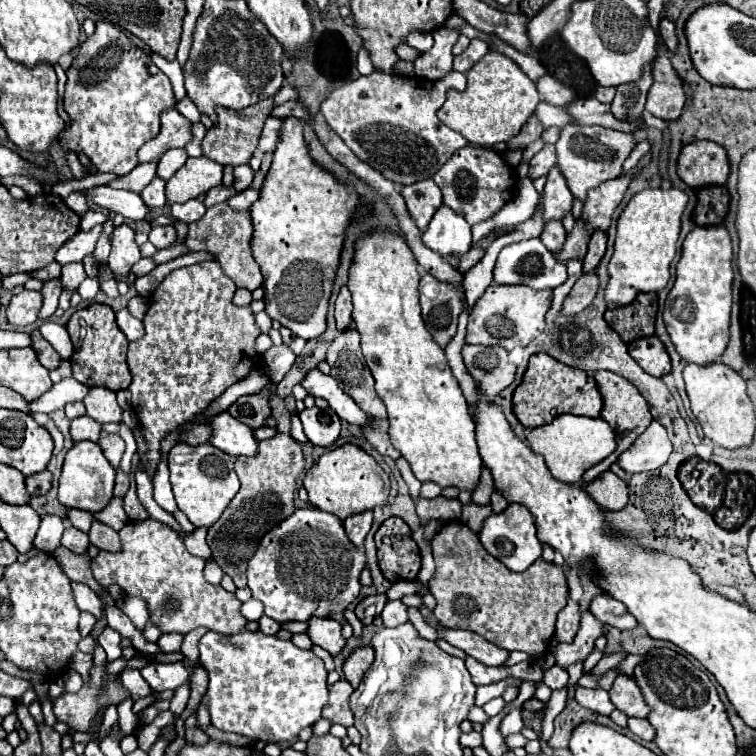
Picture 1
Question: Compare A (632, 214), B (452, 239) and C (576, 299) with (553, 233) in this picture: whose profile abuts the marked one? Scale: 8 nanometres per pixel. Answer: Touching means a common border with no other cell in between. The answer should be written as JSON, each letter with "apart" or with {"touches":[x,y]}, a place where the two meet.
{"A":"apart","B":"apart","C":"apart"}

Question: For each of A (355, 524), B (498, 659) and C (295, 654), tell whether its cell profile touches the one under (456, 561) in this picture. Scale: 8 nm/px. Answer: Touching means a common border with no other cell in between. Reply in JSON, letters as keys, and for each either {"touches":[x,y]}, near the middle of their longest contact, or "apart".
{"A":"apart","B":{"touches":[480,635]},"C":"apart"}

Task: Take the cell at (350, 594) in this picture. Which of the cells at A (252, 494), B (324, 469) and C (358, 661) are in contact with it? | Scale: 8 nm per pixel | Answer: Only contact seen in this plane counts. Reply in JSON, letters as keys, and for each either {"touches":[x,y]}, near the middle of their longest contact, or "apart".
{"A":{"touches":[259,542]},"B":{"touches":[326,511]},"C":"apart"}

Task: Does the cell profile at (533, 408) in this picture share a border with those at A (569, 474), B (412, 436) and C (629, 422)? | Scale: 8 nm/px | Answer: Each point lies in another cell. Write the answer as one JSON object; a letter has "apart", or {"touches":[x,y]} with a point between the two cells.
{"A":{"touches":[560,415]},"B":"apart","C":{"touches":[599,393]}}

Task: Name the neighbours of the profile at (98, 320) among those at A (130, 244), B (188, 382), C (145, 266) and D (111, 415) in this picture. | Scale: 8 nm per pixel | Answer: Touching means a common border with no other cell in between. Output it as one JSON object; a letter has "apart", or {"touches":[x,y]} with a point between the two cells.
{"A":"apart","B":{"touches":[128,365]},"C":"apart","D":{"touches":[104,387]}}

